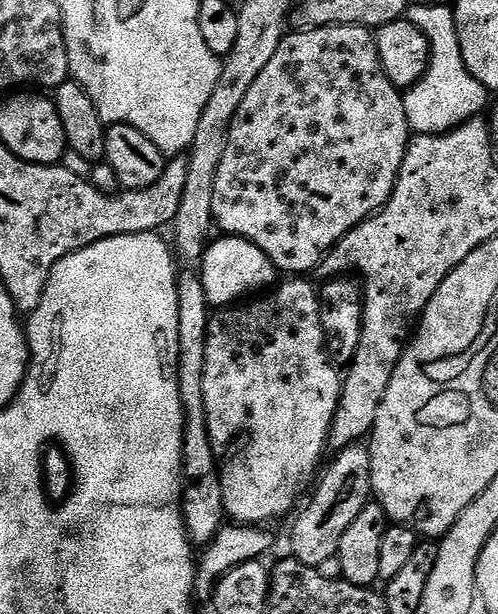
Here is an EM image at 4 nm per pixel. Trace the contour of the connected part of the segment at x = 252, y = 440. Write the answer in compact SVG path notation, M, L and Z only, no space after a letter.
M291 276L283 281L280 281L274 288L268 289L266 293L256 297L254 300L247 300L242 304L216 309L212 313L211 322L207 326L203 391L205 392L205 412L207 413L209 440L213 444L215 461L219 464L219 479L223 489L223 508L226 517L232 523L244 526L271 524L267 522L273 521L274 518L283 518L287 513L290 515L300 505L304 495L312 489L313 483L320 473L321 463L324 461L323 449L326 451L329 446L333 416L337 412L339 397L343 391L340 371L328 361L324 350L321 316L319 315L319 295L316 287L311 287L307 283L308 279L303 276Z

